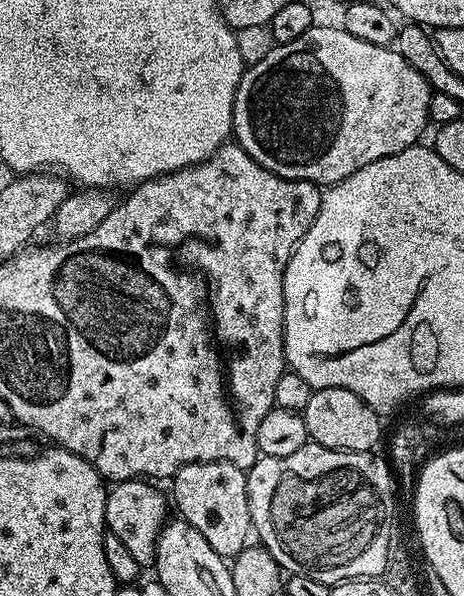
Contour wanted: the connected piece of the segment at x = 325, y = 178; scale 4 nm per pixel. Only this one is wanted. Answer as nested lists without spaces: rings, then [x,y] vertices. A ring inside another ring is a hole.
[[[311,25],[305,33],[291,39],[290,42],[274,44],[272,48],[267,50],[254,65],[252,62],[246,68],[245,74],[241,76],[241,81],[237,85],[233,104],[232,136],[236,144],[241,145],[243,151],[247,151],[251,159],[255,159],[255,163],[259,163],[259,167],[267,167],[267,171],[283,179],[311,181],[314,185],[328,187],[347,179],[347,175],[359,171],[359,167],[367,167],[367,163],[375,163],[375,159],[395,155],[422,140],[421,132],[424,131],[425,125],[430,124],[429,94],[431,90],[423,79],[423,75],[419,75],[419,71],[415,71],[415,67],[411,67],[411,63],[407,63],[407,59],[403,59],[403,55],[399,55],[396,49],[387,45],[367,43],[363,39],[355,39],[355,35],[351,35],[345,29],[335,30],[315,25]]]

